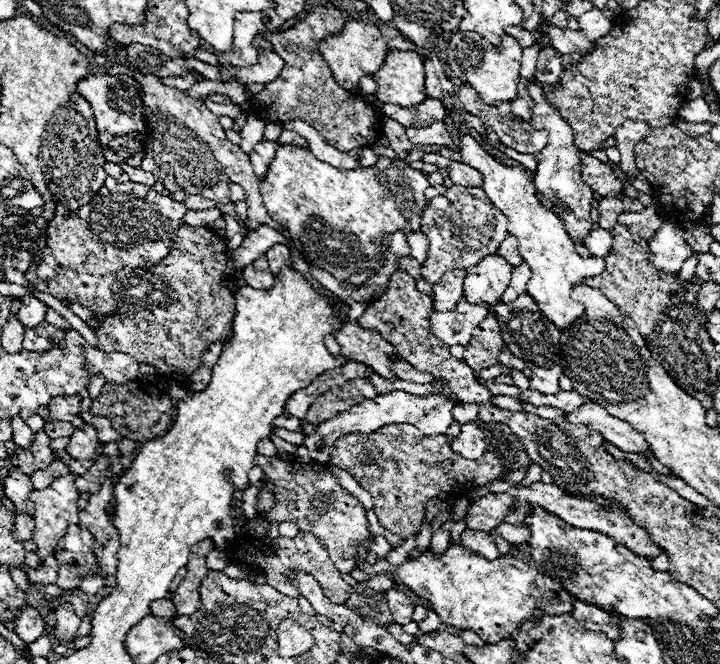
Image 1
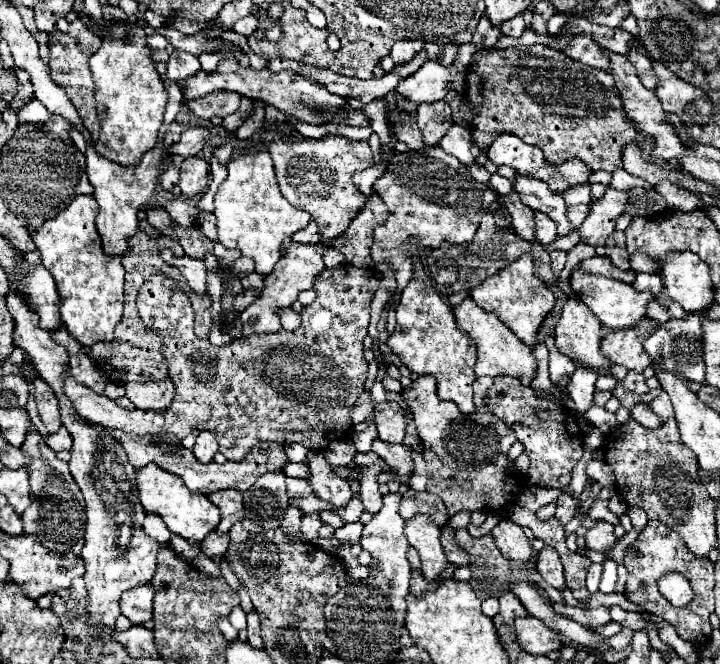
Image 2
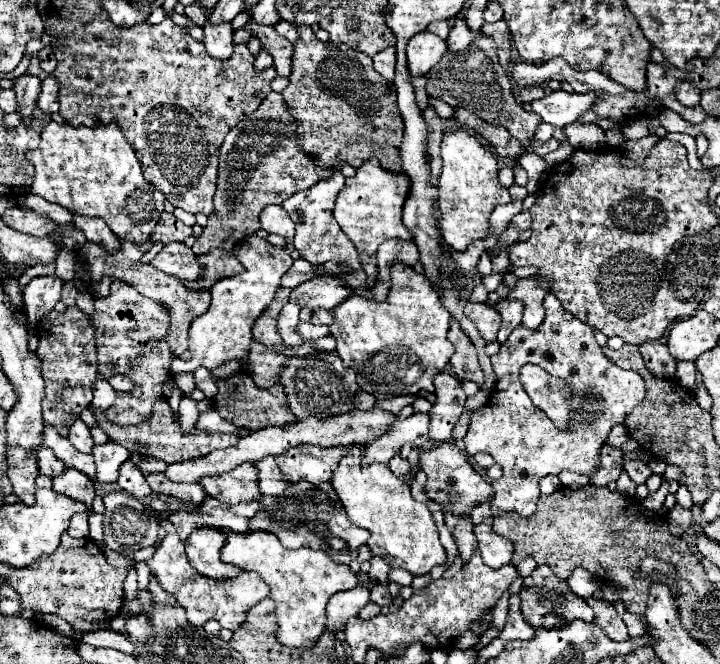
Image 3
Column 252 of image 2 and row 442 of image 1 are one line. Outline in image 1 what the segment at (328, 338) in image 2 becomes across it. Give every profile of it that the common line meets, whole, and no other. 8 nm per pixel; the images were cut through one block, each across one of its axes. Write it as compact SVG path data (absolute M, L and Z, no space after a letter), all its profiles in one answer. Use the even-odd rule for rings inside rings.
M390 424L384 426L384 430L376 430L376 434L344 434L344 436L340 436L334 442L328 466L338 466L338 468L346 470L348 474L352 474L358 480L358 484L374 496L374 512L376 512L380 524L384 528L388 528L390 532L400 534L404 540L420 532L424 512L426 512L426 502L430 498L440 496L442 492L448 496L454 496L454 498L468 496L478 486L498 480L504 472L504 468L500 466L500 462L496 462L496 458L492 454L486 452L478 460L466 460L460 454L450 450L446 436L428 438L426 434L420 434L420 430L416 430L410 424Z

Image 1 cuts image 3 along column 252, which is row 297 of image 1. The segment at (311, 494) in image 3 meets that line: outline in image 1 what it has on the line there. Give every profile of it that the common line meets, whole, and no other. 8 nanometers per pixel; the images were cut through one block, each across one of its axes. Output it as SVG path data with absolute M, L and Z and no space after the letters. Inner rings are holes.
M522 294L520 298L516 298L514 302L496 302L492 306L492 312L498 318L500 324L500 334L504 338L504 344L508 346L508 350L522 358L524 362L532 362L534 364L534 374L530 378L530 390L536 390L540 394L558 394L560 386L558 386L558 378L562 374L562 366L558 364L560 356L552 354L552 350L548 348L550 340L558 340L560 338L560 330L548 320L544 318L544 314L540 312L540 308L536 306L536 302L528 296Z

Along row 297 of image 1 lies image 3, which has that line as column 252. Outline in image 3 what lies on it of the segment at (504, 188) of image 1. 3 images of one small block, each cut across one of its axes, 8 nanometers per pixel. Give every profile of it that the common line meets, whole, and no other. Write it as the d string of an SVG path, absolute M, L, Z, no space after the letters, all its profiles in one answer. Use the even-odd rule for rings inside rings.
M222 532L226 536L226 544L222 548L222 562L238 564L244 570L254 570L270 586L270 598L276 602L278 642L284 646L312 648L316 638L324 632L328 600L340 590L354 588L356 574L352 574L346 564L332 562L324 550L288 550L272 532Z

